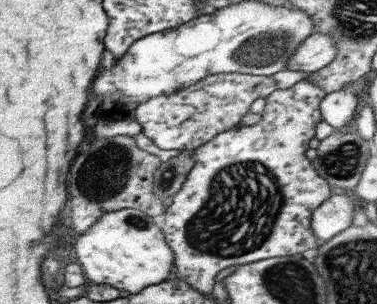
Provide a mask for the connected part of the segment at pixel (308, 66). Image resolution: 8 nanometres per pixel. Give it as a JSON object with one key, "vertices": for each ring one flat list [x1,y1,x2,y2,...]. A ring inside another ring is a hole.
{"vertices":[[314,32,298,44,298,48,288,58,283,68,312,73,332,62,334,56,336,56,336,48,332,35]]}

